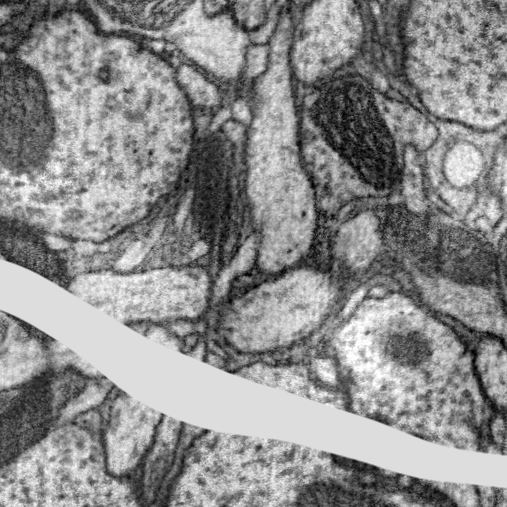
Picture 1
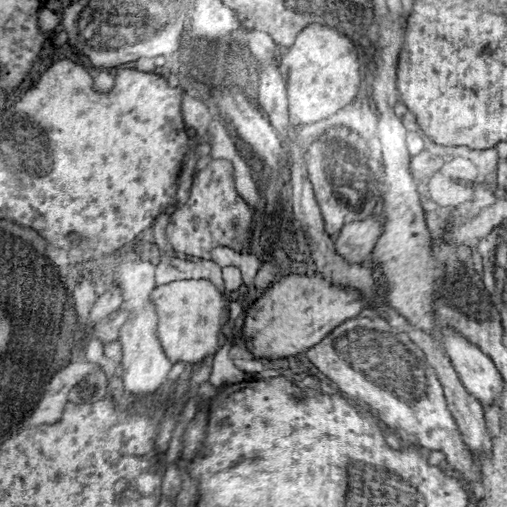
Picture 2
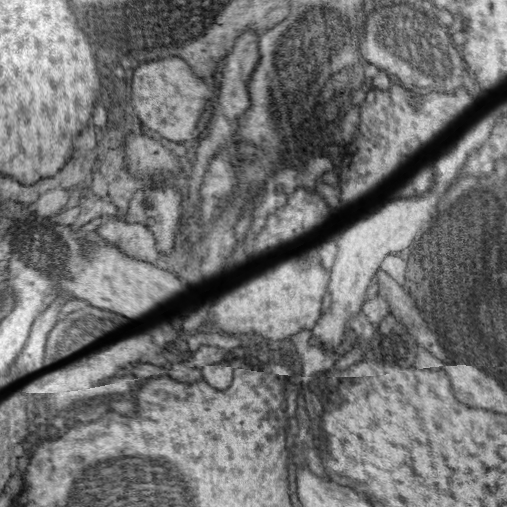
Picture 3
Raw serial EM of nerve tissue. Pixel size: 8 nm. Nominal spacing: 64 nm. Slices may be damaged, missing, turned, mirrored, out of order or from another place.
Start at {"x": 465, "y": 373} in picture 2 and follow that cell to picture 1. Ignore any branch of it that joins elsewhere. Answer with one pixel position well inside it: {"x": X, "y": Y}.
{"x": 497, "y": 373}

